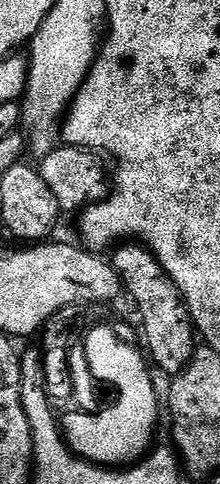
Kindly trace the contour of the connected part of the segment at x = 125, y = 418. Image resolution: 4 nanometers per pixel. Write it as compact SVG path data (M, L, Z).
M111 325L96 326L86 332L85 346L87 356L90 359L90 370L100 384L112 383L119 390L119 400L112 407L104 406L98 414L82 414L62 416L61 430L67 446L79 456L90 463L100 465L131 465L140 457L152 450L151 438L155 435L155 426L159 423L159 403L161 407L161 395L155 392L155 383L147 372L148 360L144 352L139 351L131 343L126 343Z

